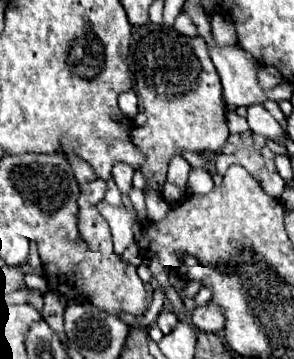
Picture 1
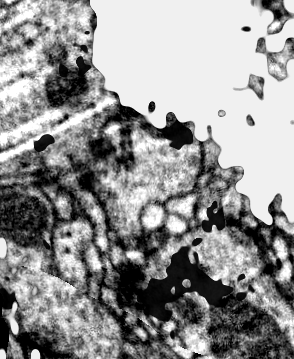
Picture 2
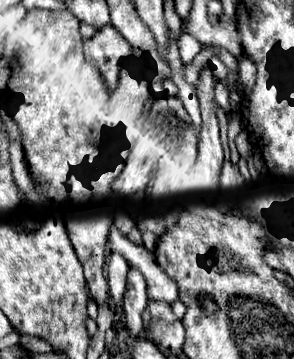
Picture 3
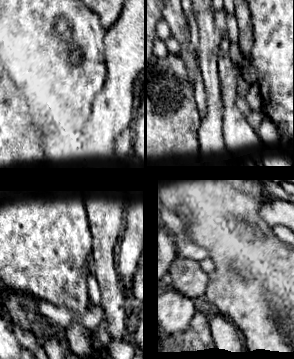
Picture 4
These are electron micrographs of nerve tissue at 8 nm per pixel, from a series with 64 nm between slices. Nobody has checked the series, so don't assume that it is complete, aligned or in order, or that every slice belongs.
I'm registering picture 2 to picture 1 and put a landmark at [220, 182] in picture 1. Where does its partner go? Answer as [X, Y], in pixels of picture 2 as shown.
[193, 223]

